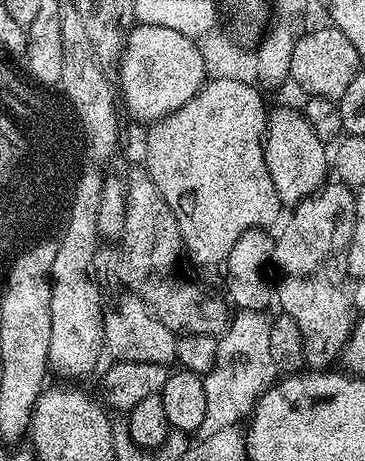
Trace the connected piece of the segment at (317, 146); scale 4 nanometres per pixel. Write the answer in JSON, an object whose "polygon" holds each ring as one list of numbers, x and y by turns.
{"polygon":[[279,106,272,109,267,116,267,133,263,135,263,155,269,176,273,180,273,188,277,188,277,196,284,207,294,208,301,200,308,198,313,192,322,188,329,178,329,150,319,139,317,132,309,128,302,113,291,106]]}

